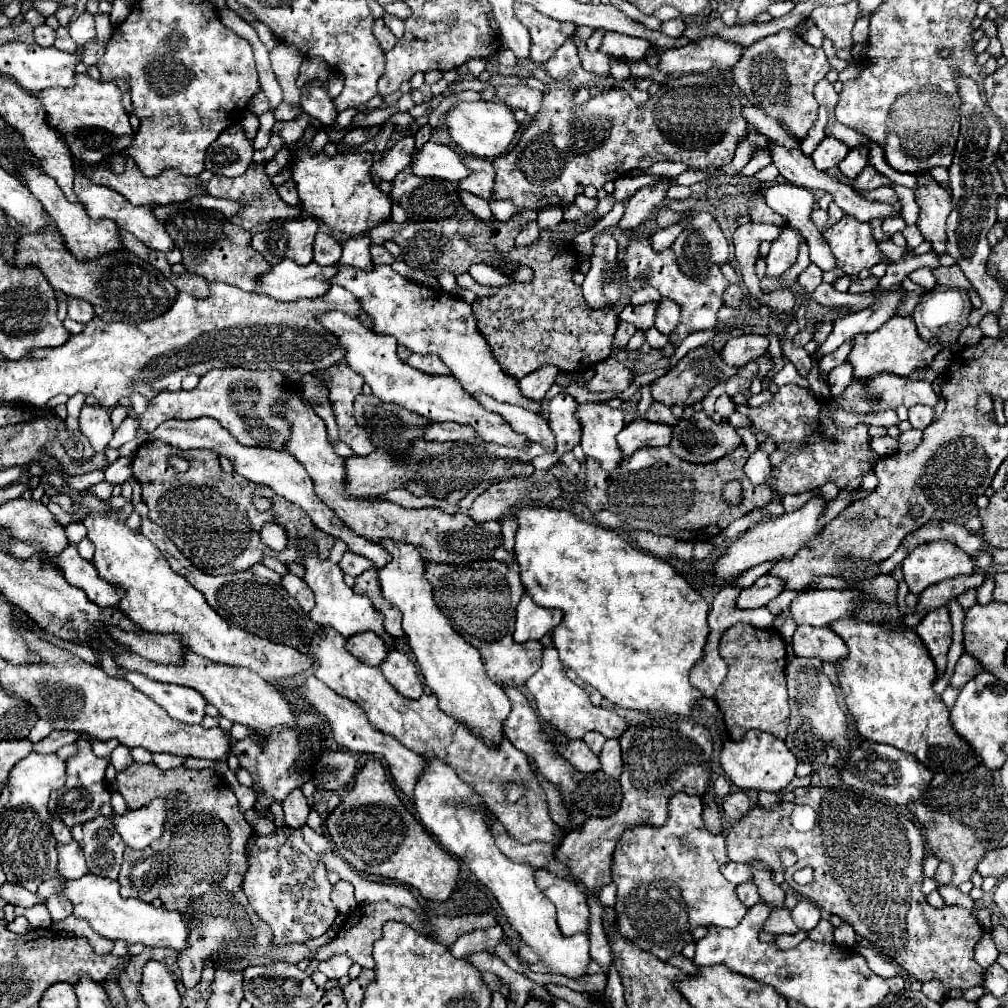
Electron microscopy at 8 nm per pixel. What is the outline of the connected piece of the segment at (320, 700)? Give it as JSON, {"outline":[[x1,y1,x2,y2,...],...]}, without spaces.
{"outline":[[310,677,310,679,304,683,302,693,304,693,306,701,314,707,314,711,330,721,332,731,334,731,334,739,336,739,336,743,338,743,340,747,344,747,344,749,348,749,348,751,352,751,352,753,370,753,370,755,374,755,374,757,378,757,378,759,384,757,384,761,388,763,388,769,390,769,390,773,392,773,394,785,398,787,398,791,400,791,410,803,414,803,414,787,416,787,416,783,418,783,416,779,418,779,418,777,424,773,424,769,426,769,426,763,424,763,424,759,422,759,420,755,416,755,416,753,412,753,410,749,406,749,404,745,400,745,400,741,396,741,394,737,378,731,378,729,368,721,364,709,362,709,358,703,354,703,354,701,350,701,350,699,334,693,334,691,332,691,328,685,324,685,320,679]]}

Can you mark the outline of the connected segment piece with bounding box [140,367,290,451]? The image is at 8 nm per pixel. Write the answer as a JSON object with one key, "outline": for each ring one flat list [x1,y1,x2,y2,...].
{"outline":[[212,369,200,379,198,387,192,391,164,391,150,399,146,411,140,415,140,429,152,433,162,421,168,419,190,421,200,417,212,417,242,445,280,451,286,447,286,441,290,437,288,423,282,419,284,411,280,409,282,393,288,391,286,387,288,381,280,371,274,369]]}

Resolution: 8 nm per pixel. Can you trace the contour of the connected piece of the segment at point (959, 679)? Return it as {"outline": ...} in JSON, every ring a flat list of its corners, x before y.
{"outline":[[964,653,956,663,956,669,954,669,954,675,950,679,950,685,952,687,964,687,972,677,976,677,978,671,980,671,980,661,974,659,972,655]]}

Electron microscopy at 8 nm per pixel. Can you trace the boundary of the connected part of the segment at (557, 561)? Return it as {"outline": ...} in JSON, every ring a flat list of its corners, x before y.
{"outline":[[540,507,520,509,516,513,516,517,520,521,520,529,516,535,516,549,514,551,518,557,520,577,524,581,526,593,542,607,554,607,554,609,560,607,560,611,564,611,564,621,552,631,552,641,560,653,562,665,576,671,576,675,584,683,592,685,596,691,602,693,604,699,608,699,610,703,614,703,618,707,634,709,634,711,660,711,666,715,688,717,694,711,694,707,698,707,698,701,704,697,702,691,692,687,688,673,704,657,704,645,706,645,706,639,710,633,710,627,706,621,706,617,710,613,710,605,706,603,706,599,680,573,676,573,676,569,672,569,672,565,668,565,664,559,658,559,654,555,648,555,648,553,636,549,632,543,628,543,620,533,616,533,612,529,606,529,606,527,596,525,596,523,584,523,568,511,554,511,554,509,540,509]]}

